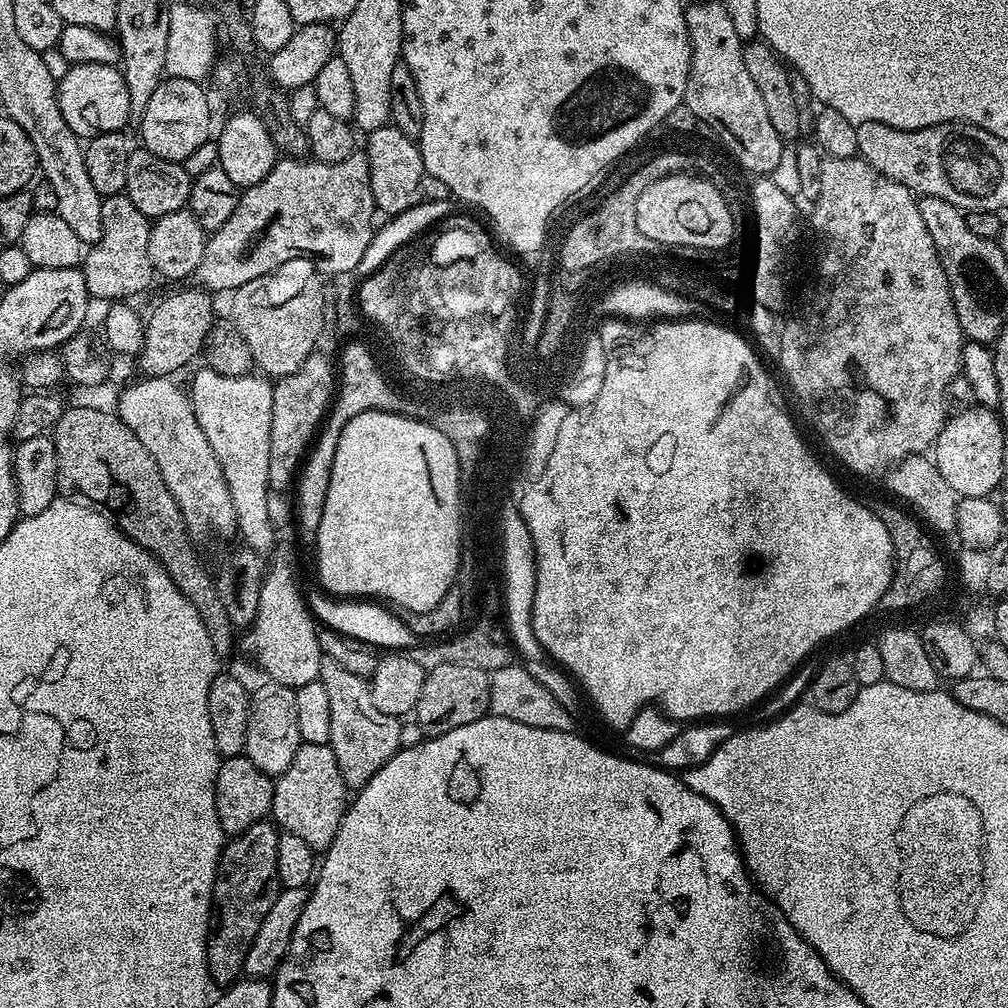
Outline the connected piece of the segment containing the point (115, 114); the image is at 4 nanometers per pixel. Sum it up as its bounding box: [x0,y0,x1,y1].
[56,64,130,138]

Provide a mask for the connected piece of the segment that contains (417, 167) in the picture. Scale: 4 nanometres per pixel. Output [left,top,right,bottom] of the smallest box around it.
[366,122,425,218]

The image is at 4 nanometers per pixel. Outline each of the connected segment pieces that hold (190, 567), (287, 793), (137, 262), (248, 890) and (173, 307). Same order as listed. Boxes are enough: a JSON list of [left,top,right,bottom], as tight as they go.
[[50,406,237,658],[270,743,350,850],[82,194,154,302],[208,819,282,986],[140,286,213,377]]

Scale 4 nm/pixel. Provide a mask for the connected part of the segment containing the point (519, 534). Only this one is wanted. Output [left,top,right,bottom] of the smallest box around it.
[502,506,546,661]

